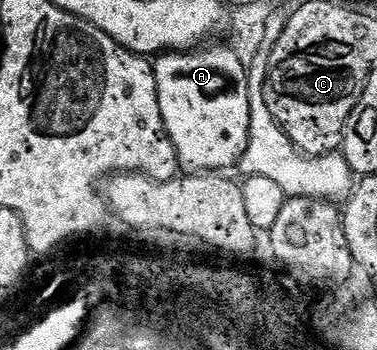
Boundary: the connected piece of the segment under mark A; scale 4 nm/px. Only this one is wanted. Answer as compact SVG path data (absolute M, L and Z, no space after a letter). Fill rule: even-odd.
M215 47L212 51L201 51L203 49L190 49L178 53L163 53L154 60L155 80L157 81L157 101L161 105L161 117L165 121L165 129L173 141L173 145L179 154L179 166L190 169L192 172L222 172L223 167L234 168L239 159L245 153L249 145L249 85L247 84L247 69L238 60L235 50L226 47Z

